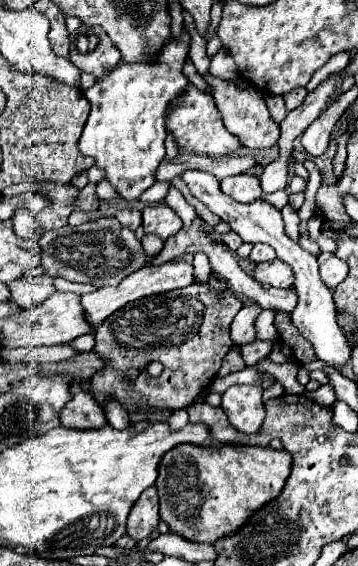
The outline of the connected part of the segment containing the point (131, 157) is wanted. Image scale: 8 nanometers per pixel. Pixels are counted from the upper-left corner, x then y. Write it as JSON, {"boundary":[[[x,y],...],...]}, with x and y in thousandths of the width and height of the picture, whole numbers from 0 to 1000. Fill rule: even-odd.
{"boundary":[[[511,57],[511,71],[506,74],[483,71],[472,81],[461,81],[444,92],[433,110],[388,110],[388,113],[332,110],[327,120],[310,120],[288,138],[277,138],[265,145],[265,152],[254,152],[237,163],[237,173],[254,184],[254,201],[232,226],[215,261],[232,276],[265,279],[265,293],[293,304],[293,314],[310,322],[310,329],[327,336],[332,350],[344,350],[344,353],[383,353],[439,318],[433,300],[450,290],[455,272],[461,272],[455,247],[466,240],[466,226],[461,226],[466,194],[472,194],[478,180],[522,152],[522,138],[506,127],[522,92],[528,92],[528,60]]]}

